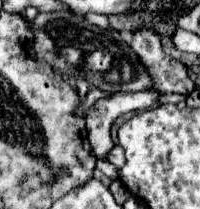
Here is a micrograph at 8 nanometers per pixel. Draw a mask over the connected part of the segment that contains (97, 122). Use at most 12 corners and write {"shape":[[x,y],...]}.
{"shape":[[116,92],[86,108],[88,140],[98,158],[112,148],[114,120],[148,110],[158,92]]}

